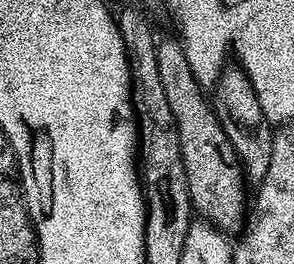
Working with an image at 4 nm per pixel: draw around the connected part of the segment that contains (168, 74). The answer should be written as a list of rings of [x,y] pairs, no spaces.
[[[174,36],[163,40],[160,38],[156,48],[157,69],[178,131],[192,208],[218,230],[229,235],[237,230],[240,232],[247,215],[247,180],[238,154],[226,137],[210,100],[203,97],[203,88],[191,73],[190,63],[180,40]]]

